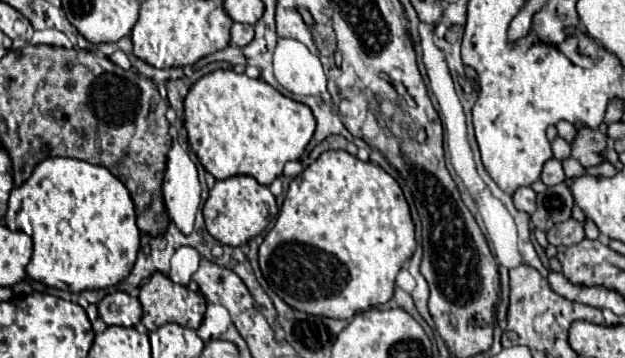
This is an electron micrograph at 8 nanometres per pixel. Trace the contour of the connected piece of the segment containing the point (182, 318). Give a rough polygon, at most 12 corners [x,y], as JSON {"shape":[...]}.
{"shape":[[155,273],[141,285],[141,323],[197,329],[205,315],[199,293]]}

